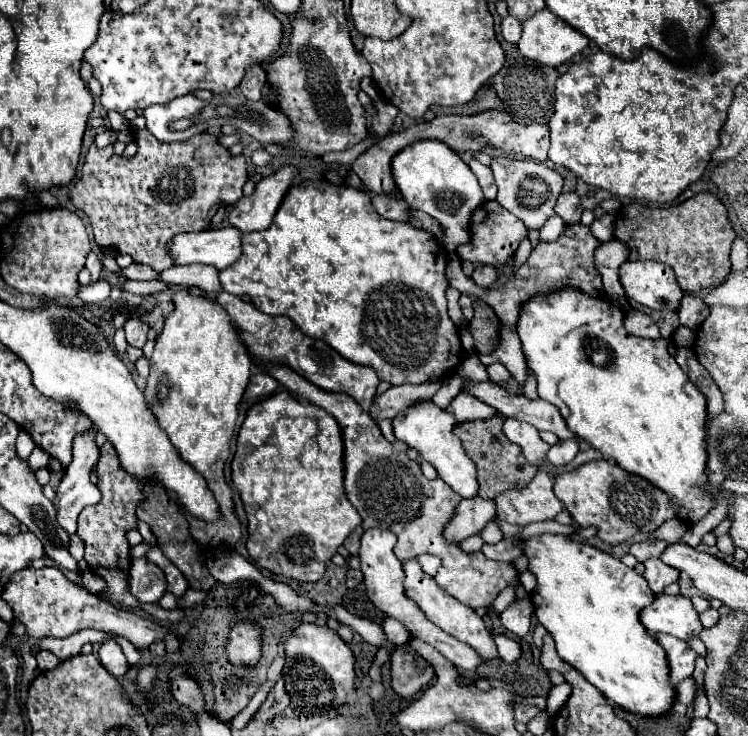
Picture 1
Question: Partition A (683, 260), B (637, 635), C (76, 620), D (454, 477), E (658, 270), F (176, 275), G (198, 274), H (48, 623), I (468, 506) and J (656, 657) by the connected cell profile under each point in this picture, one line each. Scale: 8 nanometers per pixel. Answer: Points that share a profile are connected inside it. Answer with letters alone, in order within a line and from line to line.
A
B J
C H
D
E
F G
I

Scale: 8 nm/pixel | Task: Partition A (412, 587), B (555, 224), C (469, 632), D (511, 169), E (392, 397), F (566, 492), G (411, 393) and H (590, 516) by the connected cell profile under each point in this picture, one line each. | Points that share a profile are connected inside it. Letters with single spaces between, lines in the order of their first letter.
A C
B
D
E G
F H

